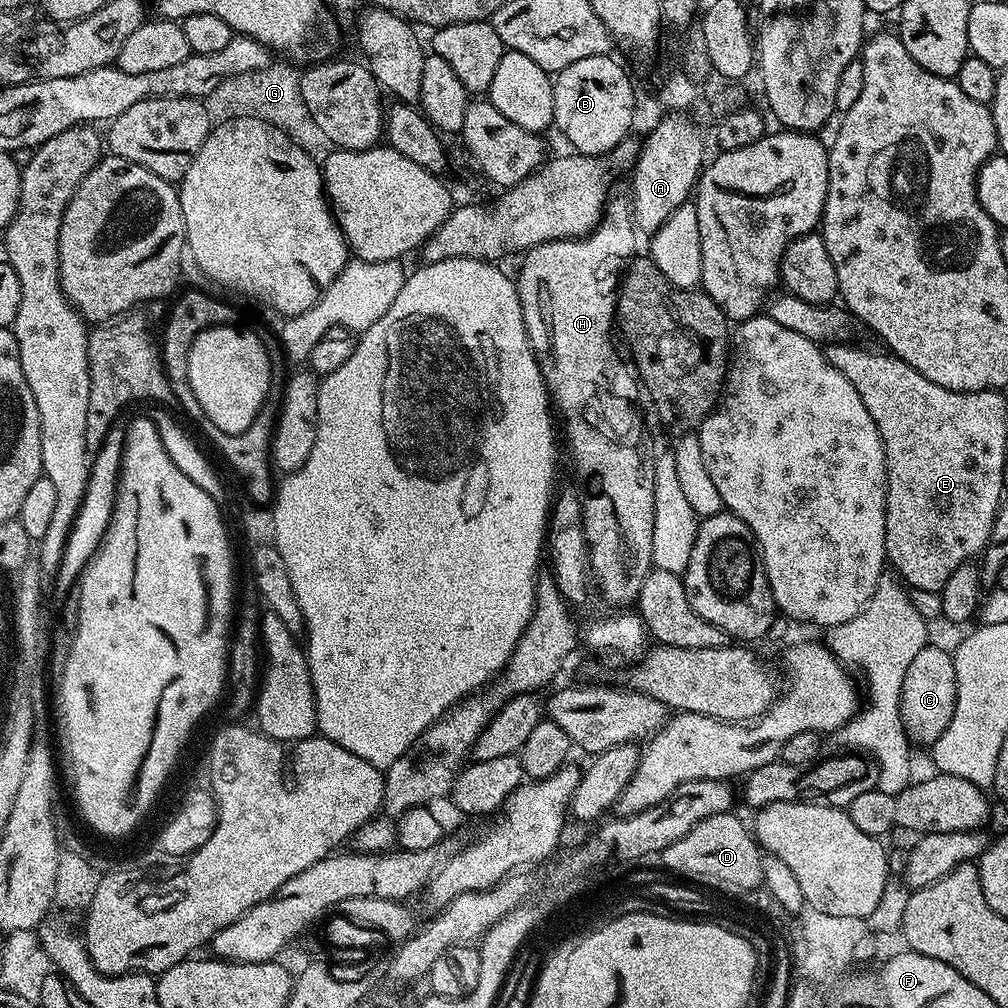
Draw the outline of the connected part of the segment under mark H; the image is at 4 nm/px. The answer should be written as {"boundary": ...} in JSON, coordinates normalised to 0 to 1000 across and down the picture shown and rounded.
{"boundary":[[[608,193],[604,197],[595,223],[582,234],[569,238],[551,238],[535,242],[519,251],[520,267],[510,281],[516,291],[518,315],[522,323],[528,350],[536,364],[540,381],[544,385],[551,412],[560,420],[558,437],[563,439],[571,472],[579,483],[577,503],[579,505],[579,533],[583,539],[583,559],[588,572],[595,574],[595,587],[599,595],[607,601],[627,601],[634,596],[637,577],[641,577],[647,559],[649,546],[649,476],[643,476],[643,464],[635,460],[635,452],[627,448],[623,433],[615,425],[603,425],[603,405],[599,401],[611,401],[603,397],[599,389],[599,352],[603,349],[603,332],[609,329],[609,302],[595,291],[595,278],[591,269],[598,258],[627,250],[631,246],[633,227],[627,213],[624,195]]]}

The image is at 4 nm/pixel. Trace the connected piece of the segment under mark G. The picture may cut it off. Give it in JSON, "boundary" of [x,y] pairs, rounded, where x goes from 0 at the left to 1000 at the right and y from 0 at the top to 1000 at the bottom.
{"boundary":[[[267,65],[258,70],[245,71],[242,74],[229,75],[226,79],[218,82],[210,92],[203,96],[202,104],[206,111],[207,118],[213,122],[220,120],[230,120],[236,116],[256,117],[257,120],[268,121],[274,128],[280,129],[294,144],[300,145],[315,161],[319,161],[327,152],[332,150],[332,143],[327,141],[327,137],[316,126],[312,117],[308,114],[308,109],[304,108],[304,101],[300,98],[298,75],[288,66]]]}

